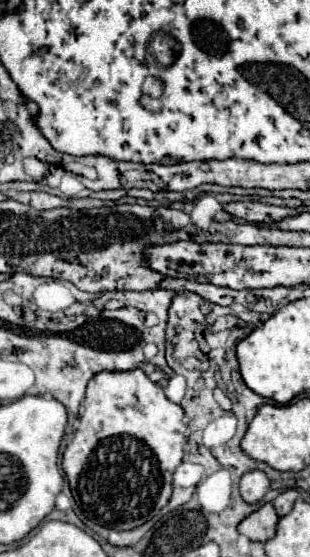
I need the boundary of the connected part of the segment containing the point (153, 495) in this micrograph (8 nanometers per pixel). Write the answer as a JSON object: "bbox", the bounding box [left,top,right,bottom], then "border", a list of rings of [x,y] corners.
{"bbox":[62,369,186,531],"border":[[[142,369],[124,373],[104,371],[94,375],[84,397],[80,427],[62,457],[62,469],[80,511],[88,519],[118,531],[136,529],[138,525],[156,517],[172,495],[172,475],[184,457],[184,433],[186,425],[182,407],[172,403],[164,395],[162,387],[152,383]]]}

